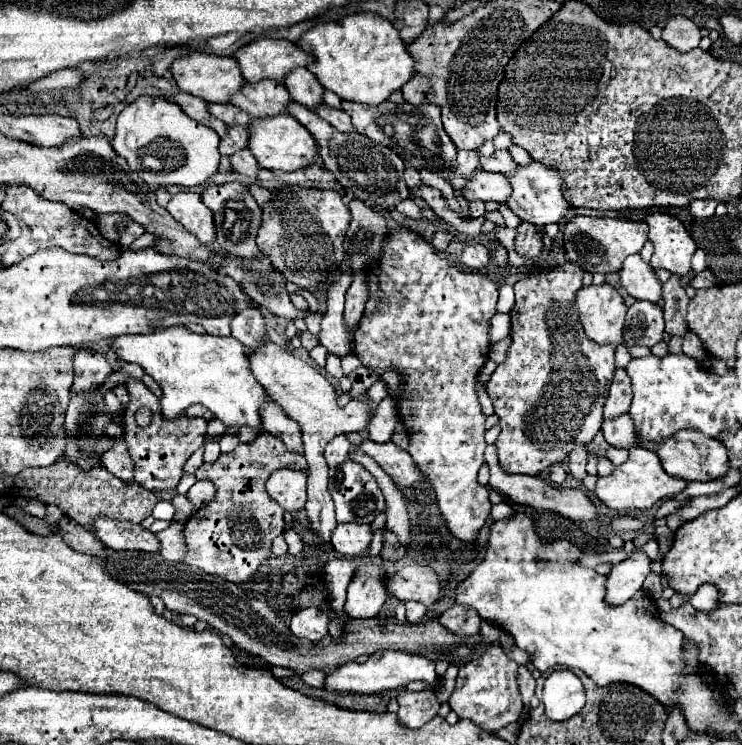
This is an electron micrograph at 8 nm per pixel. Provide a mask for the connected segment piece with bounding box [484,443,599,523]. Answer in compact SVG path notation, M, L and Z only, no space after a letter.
M491 443L487 445L484 451L484 460L489 469L491 469L491 479L489 479L489 487L507 495L511 501L519 503L519 505L529 505L535 509L547 509L547 511L555 511L561 513L563 517L575 519L575 521L583 521L583 523L597 523L599 521L599 513L597 513L597 505L581 491L581 489L561 489L561 487L553 487L549 481L545 481L539 475L509 475L501 469L499 461L497 461L497 447Z

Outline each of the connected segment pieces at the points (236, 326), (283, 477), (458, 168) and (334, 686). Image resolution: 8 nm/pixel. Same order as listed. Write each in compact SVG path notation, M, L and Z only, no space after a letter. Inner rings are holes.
M243 309L231 321L231 335L249 349L261 349L261 345L265 345L265 341L269 339L265 317L259 309Z
M277 469L267 481L267 493L285 511L303 509L307 501L305 487L307 487L307 475L295 469Z
M457 151L457 163L453 165L455 173L463 173L463 175L471 175L479 165L479 151Z
M377 651L373 653L365 663L349 661L341 667L337 667L333 673L327 673L325 687L331 691L349 691L349 693L381 693L389 689L401 689L409 681L423 681L429 685L435 685L439 679L435 671L435 661L427 659L419 653L407 653L407 651Z

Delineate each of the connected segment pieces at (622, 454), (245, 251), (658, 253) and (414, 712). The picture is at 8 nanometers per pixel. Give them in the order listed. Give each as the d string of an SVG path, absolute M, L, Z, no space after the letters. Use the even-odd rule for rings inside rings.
M609 447L607 451L607 459L617 467L617 465L623 465L627 459L629 459L629 453L625 449L617 449L617 447Z
M225 183L225 185L211 185L201 195L203 203L213 211L215 217L215 231L217 231L217 245L239 259L253 259L263 257L257 249L257 229L261 227L261 207L249 193L249 189L241 183Z
M667 213L647 215L645 223L649 225L649 239L655 245L655 253L649 261L651 267L667 269L675 275L687 275L697 245L687 233L685 225Z
M423 689L417 693L401 691L397 701L399 701L399 711L397 711L399 721L405 727L413 727L413 729L429 723L439 711L439 701L433 689Z

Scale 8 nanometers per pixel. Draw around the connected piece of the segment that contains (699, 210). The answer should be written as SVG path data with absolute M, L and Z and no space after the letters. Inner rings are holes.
M707 199L707 201L693 201L693 203L689 205L689 211L691 211L693 217L705 219L705 217L713 217L715 207L717 207L717 201L713 201L713 199Z

